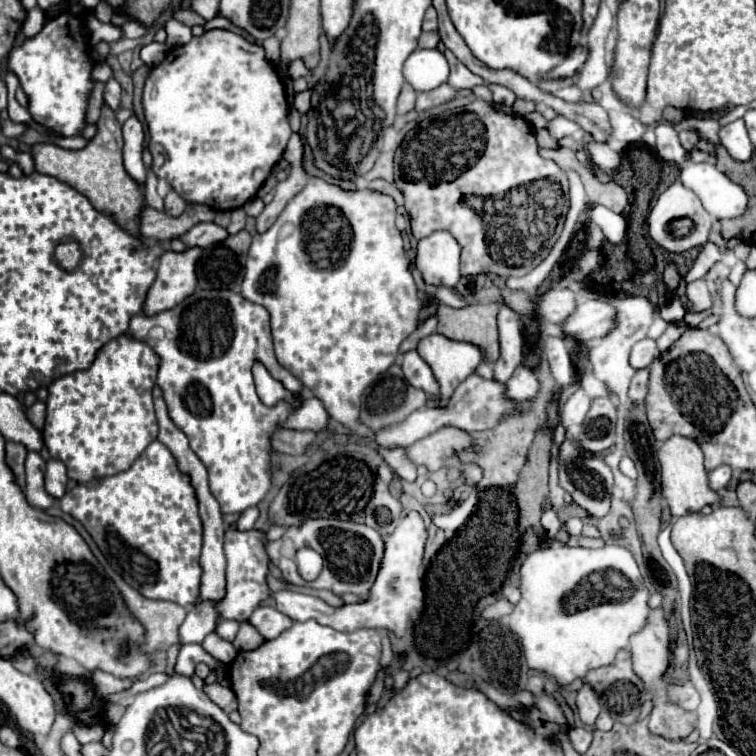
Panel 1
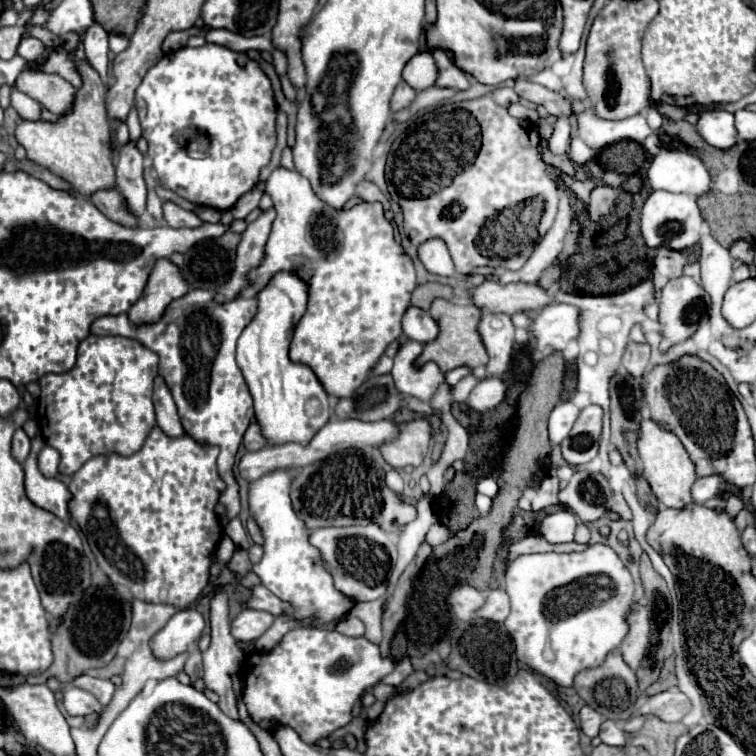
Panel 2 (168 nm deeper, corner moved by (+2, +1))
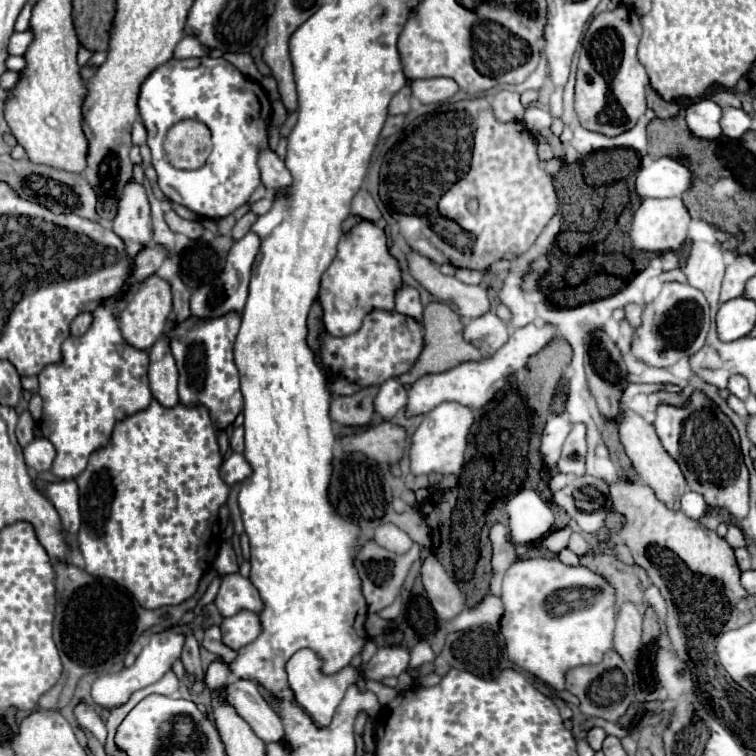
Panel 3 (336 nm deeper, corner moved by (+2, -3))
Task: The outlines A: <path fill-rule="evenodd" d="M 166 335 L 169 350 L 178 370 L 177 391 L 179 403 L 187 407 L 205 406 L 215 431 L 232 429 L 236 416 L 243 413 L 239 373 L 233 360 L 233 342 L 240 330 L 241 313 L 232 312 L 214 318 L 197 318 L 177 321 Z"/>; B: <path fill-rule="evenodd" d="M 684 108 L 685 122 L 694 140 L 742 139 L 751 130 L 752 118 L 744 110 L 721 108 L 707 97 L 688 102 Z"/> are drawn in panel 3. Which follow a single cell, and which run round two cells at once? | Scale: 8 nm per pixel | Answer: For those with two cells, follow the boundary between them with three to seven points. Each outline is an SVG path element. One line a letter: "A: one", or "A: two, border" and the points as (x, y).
A: one
B: two, border (723, 108), (719, 121), (723, 137)

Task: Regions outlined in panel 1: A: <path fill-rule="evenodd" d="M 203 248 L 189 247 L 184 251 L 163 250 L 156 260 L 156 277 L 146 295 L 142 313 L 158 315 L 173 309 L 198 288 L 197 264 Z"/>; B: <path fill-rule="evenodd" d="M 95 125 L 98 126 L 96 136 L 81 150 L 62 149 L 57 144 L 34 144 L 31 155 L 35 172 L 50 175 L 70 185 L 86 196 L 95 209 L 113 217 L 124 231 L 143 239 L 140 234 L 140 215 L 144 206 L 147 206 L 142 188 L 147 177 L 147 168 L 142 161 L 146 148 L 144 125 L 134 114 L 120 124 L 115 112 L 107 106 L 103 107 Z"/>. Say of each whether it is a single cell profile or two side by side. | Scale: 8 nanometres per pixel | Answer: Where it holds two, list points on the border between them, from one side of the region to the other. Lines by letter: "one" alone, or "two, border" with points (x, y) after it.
A: one
B: two, border (122, 124), (122, 164), (125, 170), (142, 186)

